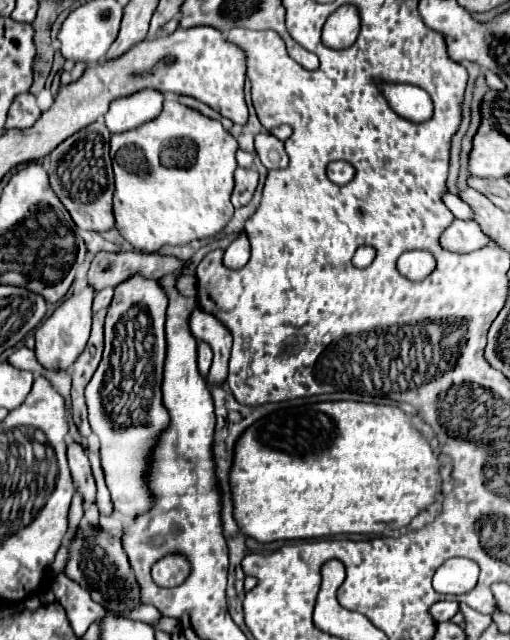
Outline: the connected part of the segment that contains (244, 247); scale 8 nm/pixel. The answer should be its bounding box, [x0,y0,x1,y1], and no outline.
[224,231,250,269]

